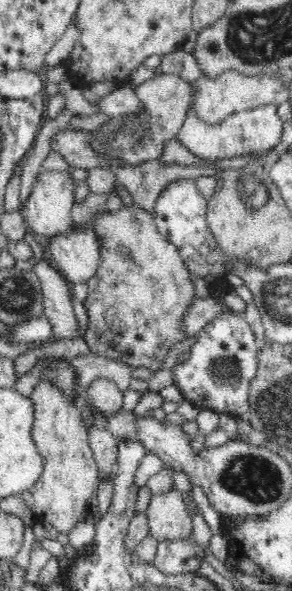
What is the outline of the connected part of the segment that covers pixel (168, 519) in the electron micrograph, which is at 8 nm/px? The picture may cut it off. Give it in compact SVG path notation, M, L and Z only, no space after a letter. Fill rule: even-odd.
M177 489L153 495L144 514L148 536L158 543L191 537L192 518L188 516L182 492Z

